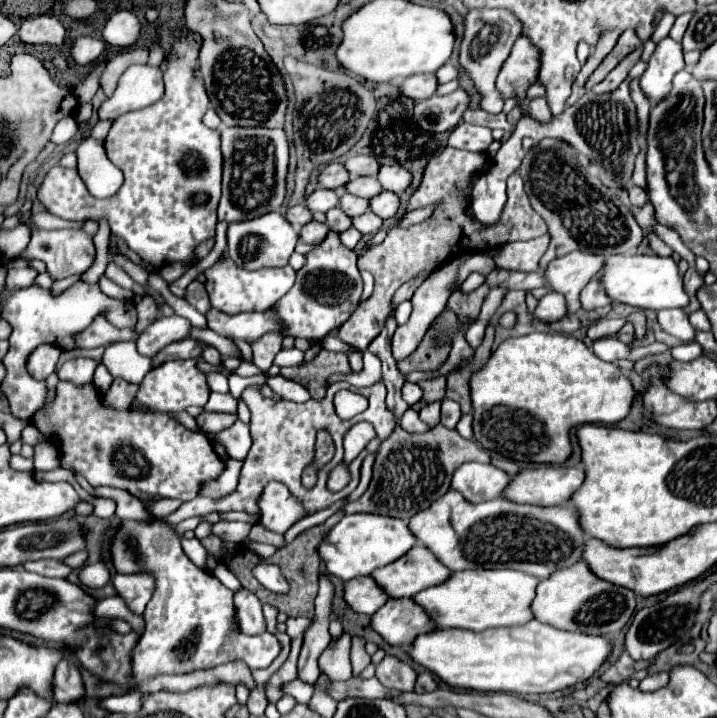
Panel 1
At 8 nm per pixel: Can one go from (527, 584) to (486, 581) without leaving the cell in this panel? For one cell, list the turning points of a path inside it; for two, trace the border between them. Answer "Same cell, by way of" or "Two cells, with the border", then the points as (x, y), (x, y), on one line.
Same cell, by way of (506, 580)

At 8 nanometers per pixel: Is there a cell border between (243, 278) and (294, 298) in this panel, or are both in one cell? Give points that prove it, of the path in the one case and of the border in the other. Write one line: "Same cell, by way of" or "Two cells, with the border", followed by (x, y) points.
Two cells, with the border (212, 308), (218, 309), (227, 315), (236, 315), (245, 311), (266, 311), (295, 285), (297, 271)

